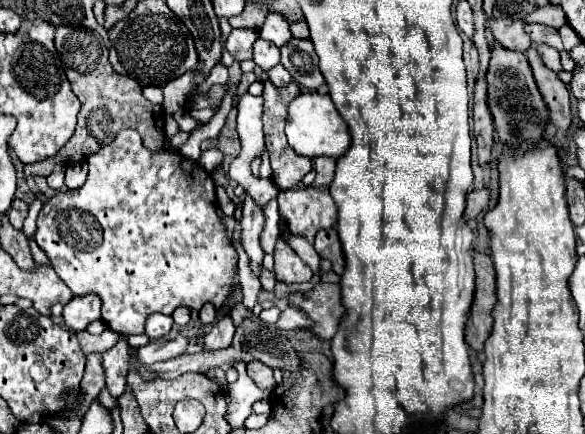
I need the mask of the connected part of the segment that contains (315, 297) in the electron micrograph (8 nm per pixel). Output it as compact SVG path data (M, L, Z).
M318 282L316 288L312 288L310 292L296 292L292 298L280 300L274 306L284 310L288 304L294 304L298 308L302 308L304 312L308 312L308 316L316 322L314 332L320 338L332 338L336 334L336 330L340 328L344 316L346 316L346 308L342 306L342 294L340 294L340 286L338 284L324 284Z

